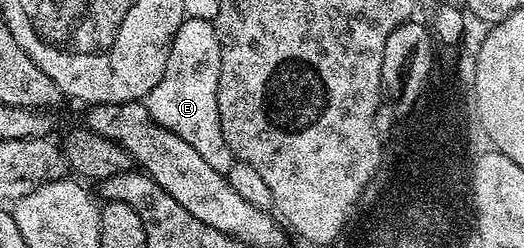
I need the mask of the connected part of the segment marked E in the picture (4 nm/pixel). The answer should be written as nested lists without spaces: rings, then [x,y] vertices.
[[[201,18],[184,19],[183,25],[177,30],[173,38],[173,46],[169,50],[169,62],[165,62],[165,74],[161,74],[161,82],[149,90],[145,97],[147,113],[151,115],[156,124],[160,124],[165,130],[177,134],[177,138],[185,138],[213,170],[224,174],[230,170],[233,157],[229,150],[229,142],[225,142],[225,134],[221,130],[221,114],[217,110],[217,86],[221,78],[221,46],[217,38],[217,30],[210,20]]]

